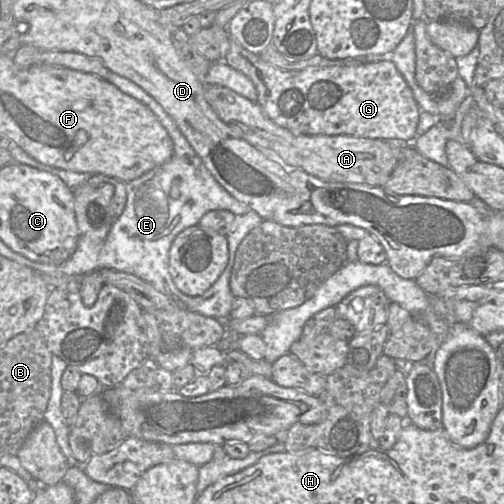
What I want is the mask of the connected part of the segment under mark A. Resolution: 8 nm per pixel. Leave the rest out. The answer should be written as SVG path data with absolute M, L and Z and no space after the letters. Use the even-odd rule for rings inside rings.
M205 85L205 98L209 105L212 107L217 116L233 131L237 132L238 135L246 140L251 145L255 146L258 149L269 149L276 152L288 165L294 166L296 168L301 168L303 171L311 174L317 178L320 178L324 181L328 182L343 182L343 183L358 183L358 184L367 184L369 186L380 186L383 187L384 184L388 181L391 176L391 173L397 163L401 160L401 147L404 144L411 143L398 143L398 142L389 142L381 139L371 139L371 138L358 138L353 136L346 135L335 135L335 136L327 136L327 135L299 135L294 134L291 131L282 128L275 124L268 116L264 113L263 109L256 102L250 101L243 96L240 96L236 92L230 90L229 88L216 86L216 85Z

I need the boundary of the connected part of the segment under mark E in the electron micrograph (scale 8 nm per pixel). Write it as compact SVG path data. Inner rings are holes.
M114 72L106 79L123 93L146 105L158 118L172 139L172 157L161 166L125 183L127 201L122 214L114 219L112 227L96 254L94 271L113 269L132 274L149 283L171 299L178 307L218 320L227 320L235 300L229 286L234 259L228 264L215 283L200 296L183 294L174 284L169 272L169 249L175 237L184 229L198 225L202 216L212 210L228 210L236 216L249 211L254 225L247 234L262 223L263 219L245 203L231 196L212 176L202 159L191 147L162 106L140 86Z

